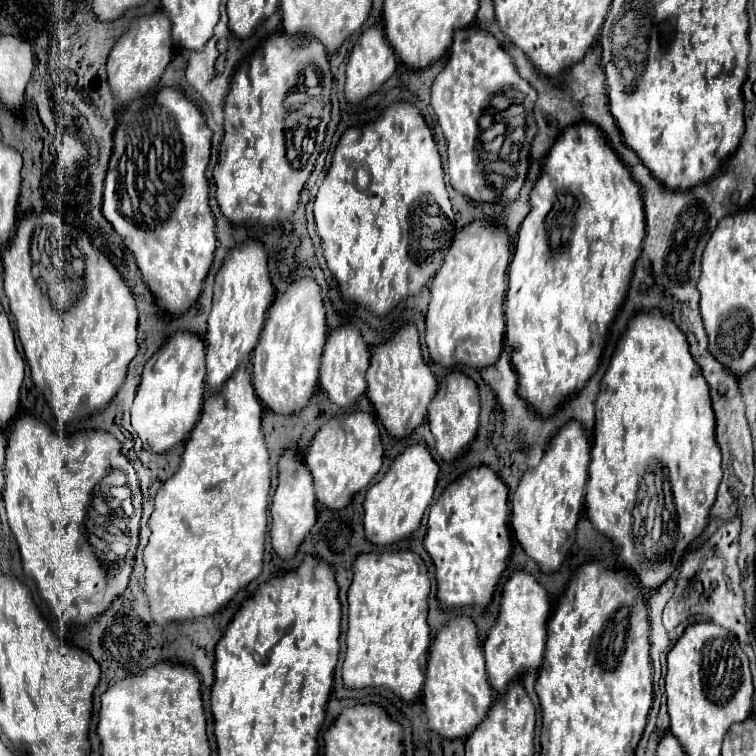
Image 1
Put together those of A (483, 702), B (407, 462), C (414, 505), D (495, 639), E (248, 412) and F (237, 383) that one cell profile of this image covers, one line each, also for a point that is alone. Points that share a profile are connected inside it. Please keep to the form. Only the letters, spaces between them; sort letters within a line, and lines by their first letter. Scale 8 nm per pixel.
A
B C
D
E F

